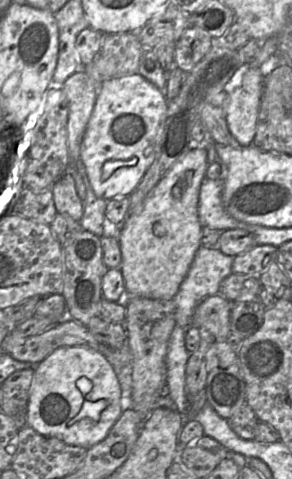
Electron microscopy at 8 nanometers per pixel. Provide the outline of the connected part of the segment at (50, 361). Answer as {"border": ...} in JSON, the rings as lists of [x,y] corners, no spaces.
{"border":[[[85,345],[62,346],[39,362],[33,371],[27,404],[27,425],[42,435],[84,448],[89,448],[106,437],[122,413],[122,389],[113,366],[101,352]]]}

